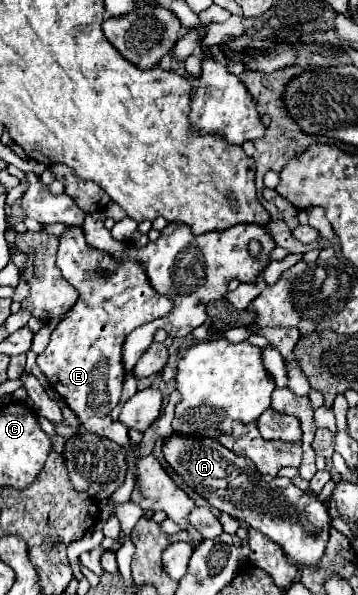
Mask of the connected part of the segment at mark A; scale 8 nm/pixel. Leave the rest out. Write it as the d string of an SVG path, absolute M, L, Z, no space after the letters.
M174 434L168 444L164 444L164 458L192 490L210 502L212 508L230 514L276 542L290 564L308 568L318 566L330 536L330 518L324 502L292 486L288 478L276 476L272 480L270 476L262 476L248 458L236 456L212 438L176 438Z

